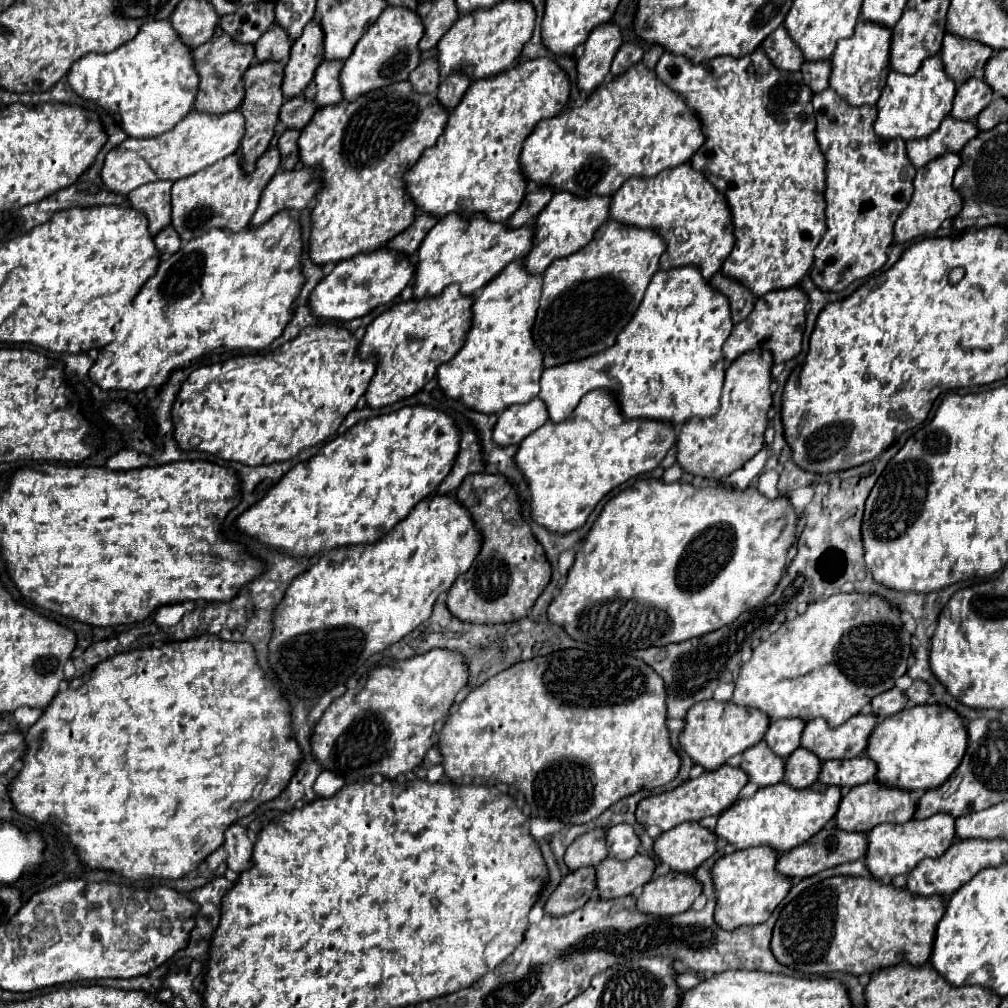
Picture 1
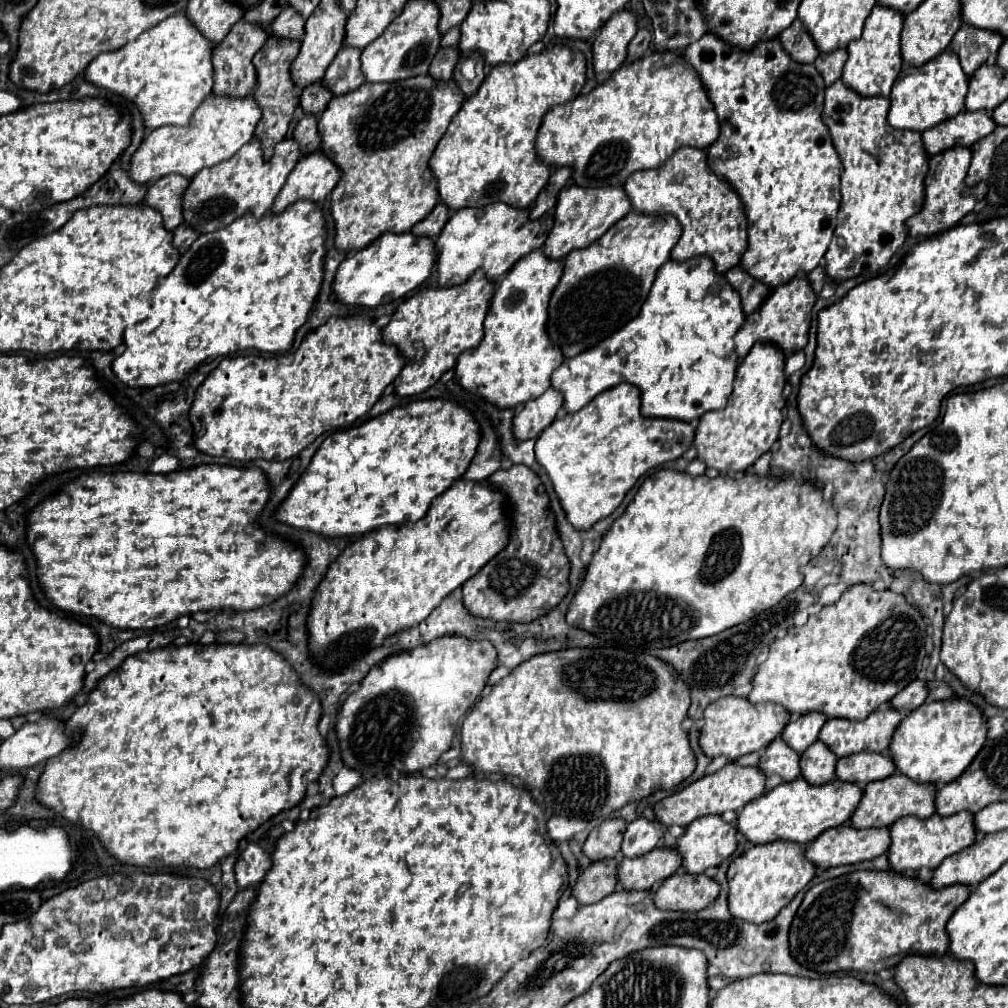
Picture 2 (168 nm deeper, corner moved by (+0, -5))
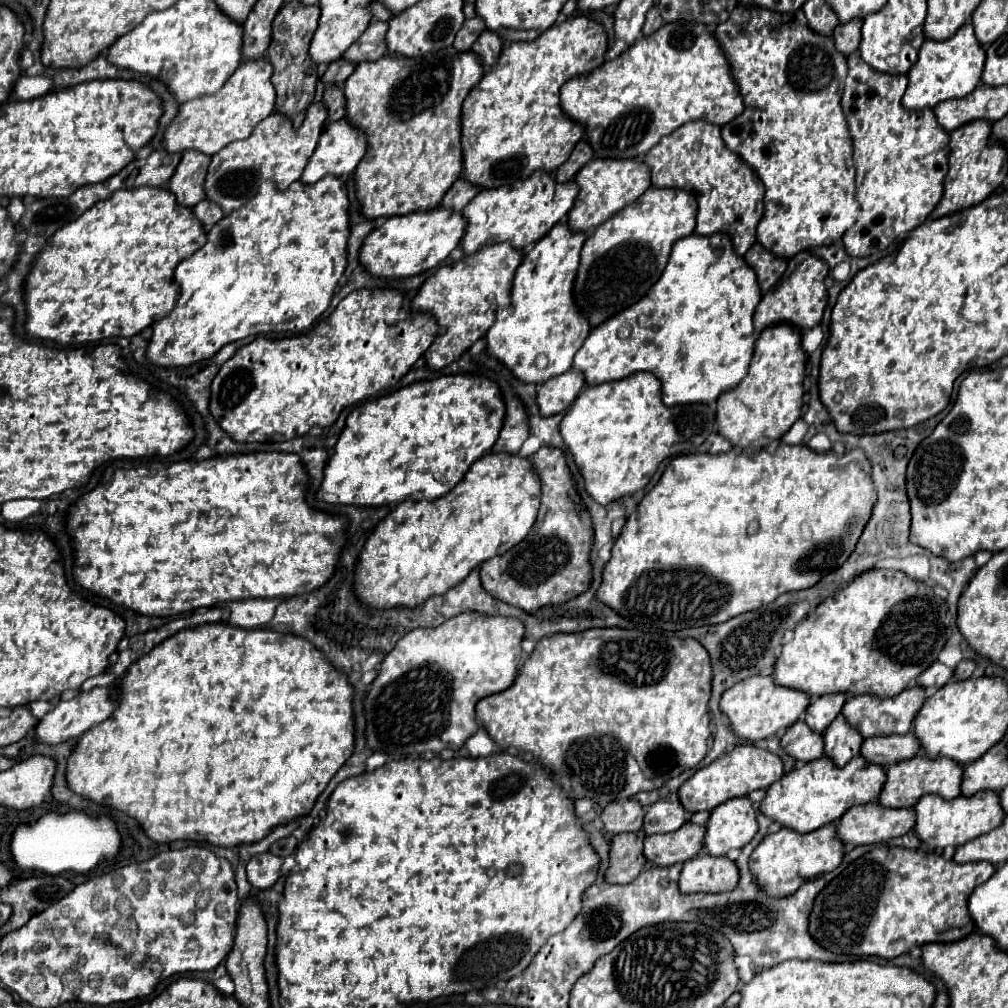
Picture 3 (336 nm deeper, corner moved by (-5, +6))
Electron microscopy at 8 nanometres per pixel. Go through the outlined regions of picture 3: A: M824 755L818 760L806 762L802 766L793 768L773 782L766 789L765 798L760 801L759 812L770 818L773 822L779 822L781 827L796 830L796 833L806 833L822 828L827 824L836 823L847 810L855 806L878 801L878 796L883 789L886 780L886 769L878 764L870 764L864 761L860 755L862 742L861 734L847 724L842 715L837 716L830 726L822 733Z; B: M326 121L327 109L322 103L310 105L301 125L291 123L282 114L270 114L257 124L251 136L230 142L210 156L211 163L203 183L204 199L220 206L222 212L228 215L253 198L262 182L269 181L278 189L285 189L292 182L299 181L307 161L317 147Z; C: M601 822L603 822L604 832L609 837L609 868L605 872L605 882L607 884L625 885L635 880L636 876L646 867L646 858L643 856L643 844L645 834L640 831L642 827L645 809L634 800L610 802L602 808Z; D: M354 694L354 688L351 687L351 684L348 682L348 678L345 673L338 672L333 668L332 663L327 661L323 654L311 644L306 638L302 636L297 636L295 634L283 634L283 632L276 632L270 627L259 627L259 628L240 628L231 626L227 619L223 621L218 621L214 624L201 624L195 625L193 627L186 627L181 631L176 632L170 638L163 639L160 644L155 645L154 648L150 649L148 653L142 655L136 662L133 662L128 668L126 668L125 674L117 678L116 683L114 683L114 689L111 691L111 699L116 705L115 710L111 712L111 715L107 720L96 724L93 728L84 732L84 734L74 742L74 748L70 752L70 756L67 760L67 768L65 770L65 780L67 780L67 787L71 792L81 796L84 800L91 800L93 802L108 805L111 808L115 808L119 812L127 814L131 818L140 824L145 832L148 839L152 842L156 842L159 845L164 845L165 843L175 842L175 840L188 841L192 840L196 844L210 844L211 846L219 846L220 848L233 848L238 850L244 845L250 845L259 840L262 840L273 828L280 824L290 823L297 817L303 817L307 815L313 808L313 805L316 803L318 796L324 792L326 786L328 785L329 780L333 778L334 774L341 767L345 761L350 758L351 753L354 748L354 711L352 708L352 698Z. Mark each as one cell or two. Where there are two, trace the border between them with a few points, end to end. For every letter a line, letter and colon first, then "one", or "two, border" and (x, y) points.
A: two, border (824, 754), (838, 766), (842, 766), (852, 757), (857, 754), (859, 755)
B: one
C: two, border (639, 831), (622, 832), (609, 838)
D: one

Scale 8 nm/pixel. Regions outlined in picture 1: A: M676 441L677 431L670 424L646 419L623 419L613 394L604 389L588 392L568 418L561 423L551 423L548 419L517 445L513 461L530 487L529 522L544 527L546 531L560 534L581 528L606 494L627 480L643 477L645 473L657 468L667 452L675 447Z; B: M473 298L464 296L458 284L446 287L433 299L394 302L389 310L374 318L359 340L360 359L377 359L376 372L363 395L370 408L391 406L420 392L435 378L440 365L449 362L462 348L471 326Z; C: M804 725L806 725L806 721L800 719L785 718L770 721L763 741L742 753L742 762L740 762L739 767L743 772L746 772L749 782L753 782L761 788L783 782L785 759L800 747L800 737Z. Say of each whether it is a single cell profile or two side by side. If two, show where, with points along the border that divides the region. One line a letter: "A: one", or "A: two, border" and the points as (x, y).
A: one
B: one
C: two, border (763, 741), (774, 754), (784, 759)

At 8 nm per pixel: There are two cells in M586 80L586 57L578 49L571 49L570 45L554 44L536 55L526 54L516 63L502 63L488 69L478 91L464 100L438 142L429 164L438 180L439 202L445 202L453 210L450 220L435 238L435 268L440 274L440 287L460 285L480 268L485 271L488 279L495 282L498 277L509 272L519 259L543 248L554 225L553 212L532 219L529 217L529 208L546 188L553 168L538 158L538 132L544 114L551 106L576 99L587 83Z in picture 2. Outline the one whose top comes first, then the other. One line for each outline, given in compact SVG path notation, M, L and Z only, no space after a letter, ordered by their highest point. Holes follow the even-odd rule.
M550 45L546 49L543 49L541 53L536 53L536 55L526 54L523 59L520 59L520 61L516 63L502 63L488 69L478 91L475 91L472 96L464 100L464 104L460 107L458 113L454 115L452 121L450 121L446 133L438 142L438 146L436 146L434 154L430 159L430 168L438 180L439 202L445 202L445 204L450 207L450 210L463 209L466 207L483 207L496 202L504 202L510 206L516 206L516 208L530 208L531 204L538 198L538 194L546 188L548 180L551 177L551 172L553 172L552 166L539 160L536 151L537 136L540 126L543 123L544 114L551 109L551 106L567 103L567 101L576 99L576 97L580 95L585 83L587 83L586 80L586 57L580 53L578 49L571 49L570 45Z
M504 202L453 210L450 220L435 238L437 249L435 268L440 274L439 286L460 285L469 280L470 274L480 268L485 271L488 279L495 282L498 277L509 272L519 259L543 248L553 225L553 212L532 219L529 217L529 208L516 208Z

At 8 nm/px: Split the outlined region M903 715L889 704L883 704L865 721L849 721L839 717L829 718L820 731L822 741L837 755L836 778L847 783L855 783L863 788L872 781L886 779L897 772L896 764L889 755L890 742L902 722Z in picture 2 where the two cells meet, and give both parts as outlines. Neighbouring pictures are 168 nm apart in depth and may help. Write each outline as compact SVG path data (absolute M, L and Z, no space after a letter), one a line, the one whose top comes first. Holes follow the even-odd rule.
M883 704L881 708L870 714L865 721L849 721L839 717L829 718L820 731L819 741L826 744L839 758L863 752L887 752L896 728L902 722L902 718L903 715L900 714L900 711L897 711L889 704Z
M889 752L856 753L838 758L836 778L847 783L855 783L863 788L872 781L886 779L897 772L896 764Z

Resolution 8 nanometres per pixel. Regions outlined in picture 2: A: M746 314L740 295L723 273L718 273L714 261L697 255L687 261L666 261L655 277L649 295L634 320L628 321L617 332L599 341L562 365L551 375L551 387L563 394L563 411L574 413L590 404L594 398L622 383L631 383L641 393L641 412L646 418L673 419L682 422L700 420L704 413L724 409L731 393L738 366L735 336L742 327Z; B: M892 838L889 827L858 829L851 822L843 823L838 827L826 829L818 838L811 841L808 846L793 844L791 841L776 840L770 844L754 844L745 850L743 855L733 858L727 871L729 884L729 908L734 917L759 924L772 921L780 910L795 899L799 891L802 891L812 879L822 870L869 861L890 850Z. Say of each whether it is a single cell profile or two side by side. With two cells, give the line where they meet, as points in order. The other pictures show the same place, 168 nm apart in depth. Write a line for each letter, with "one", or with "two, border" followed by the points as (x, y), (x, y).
A: one
B: two, border (806, 846), (805, 855), (820, 870)

